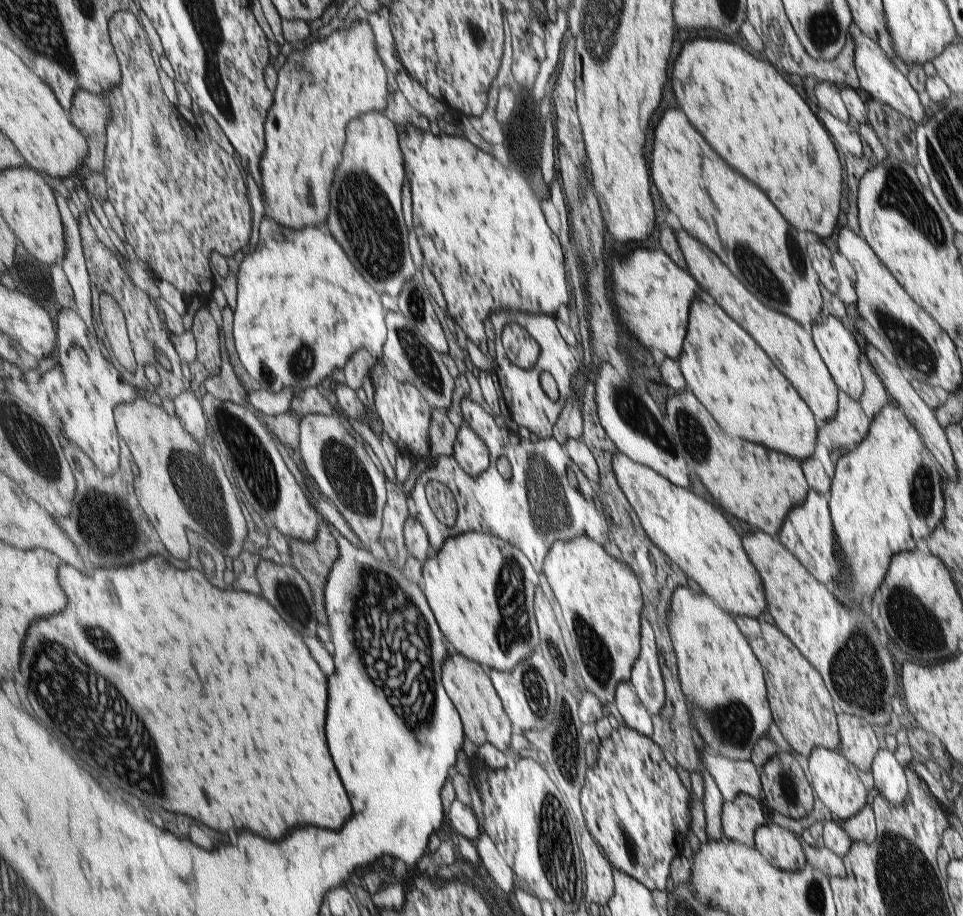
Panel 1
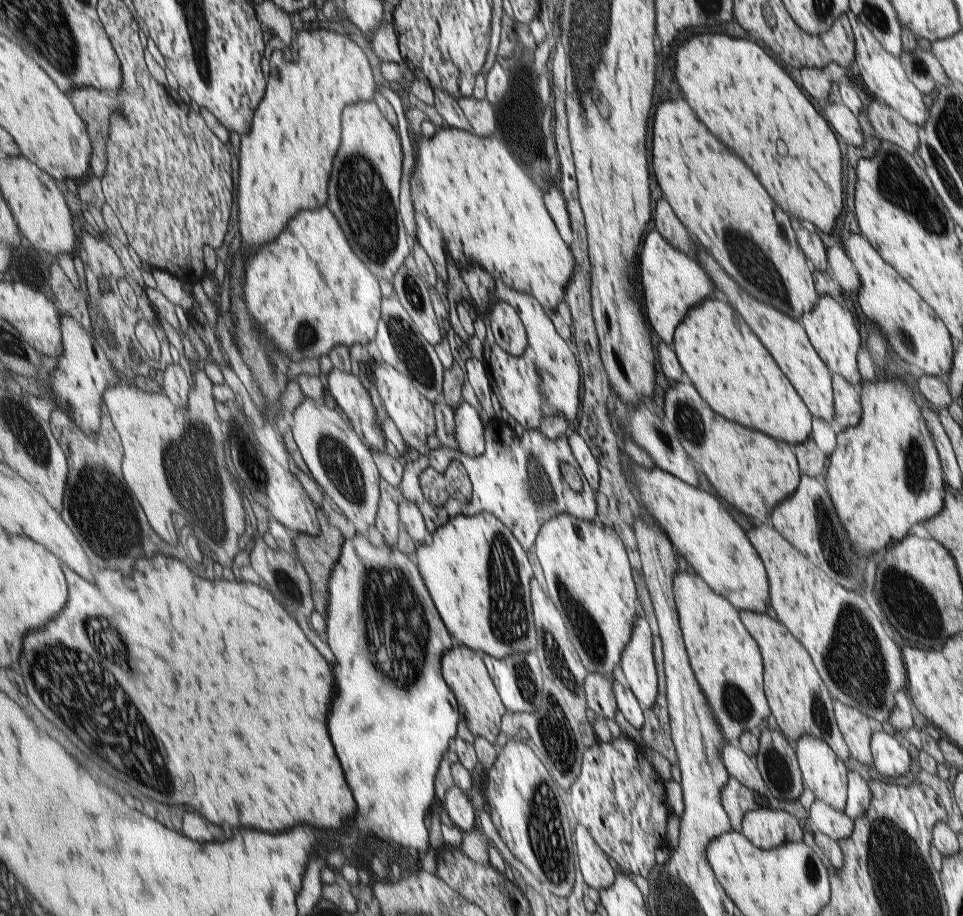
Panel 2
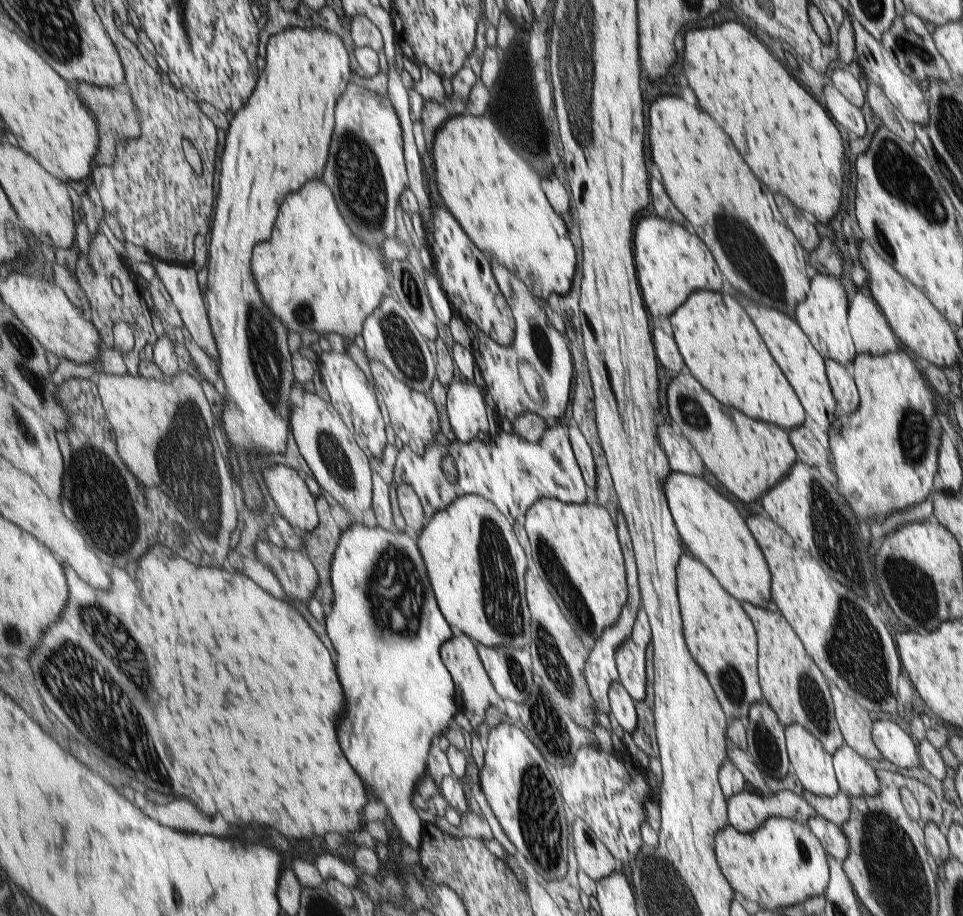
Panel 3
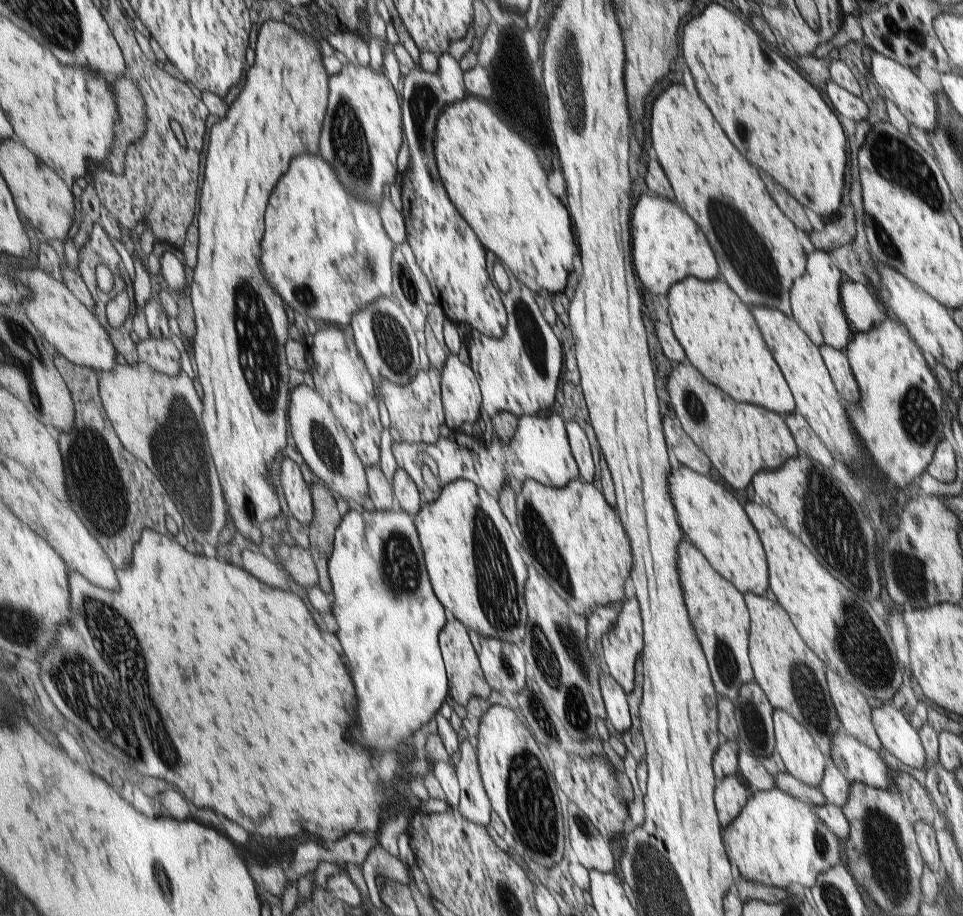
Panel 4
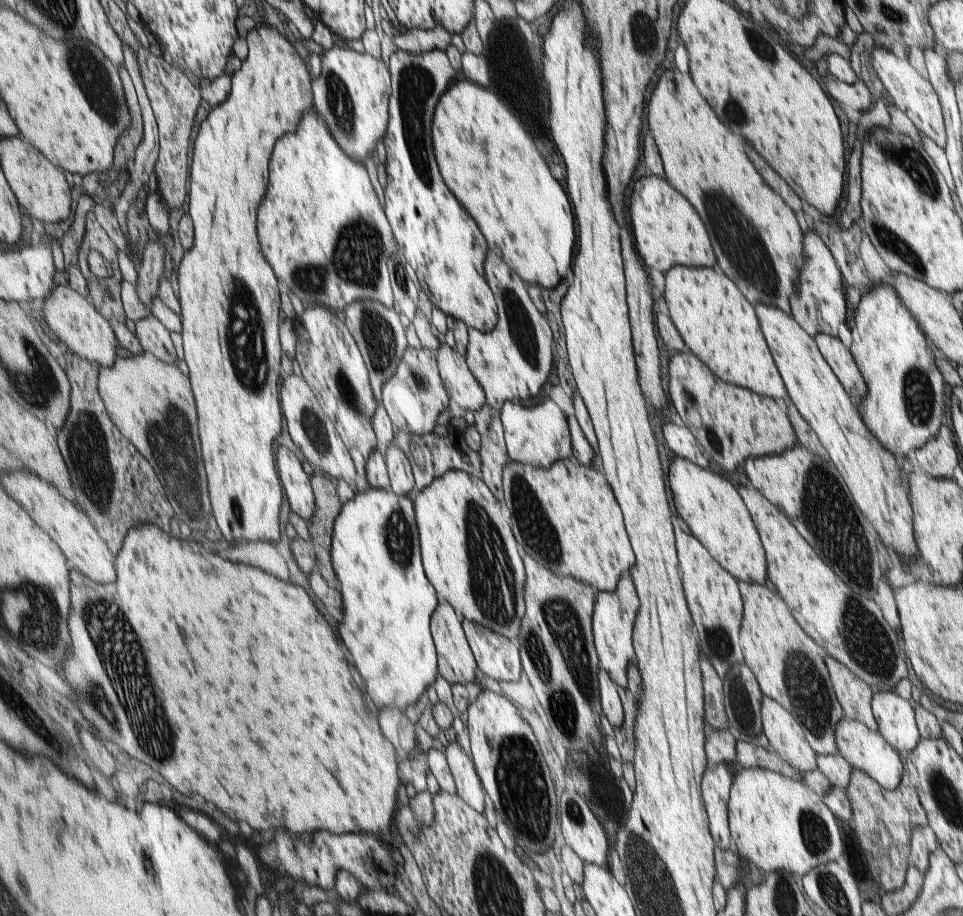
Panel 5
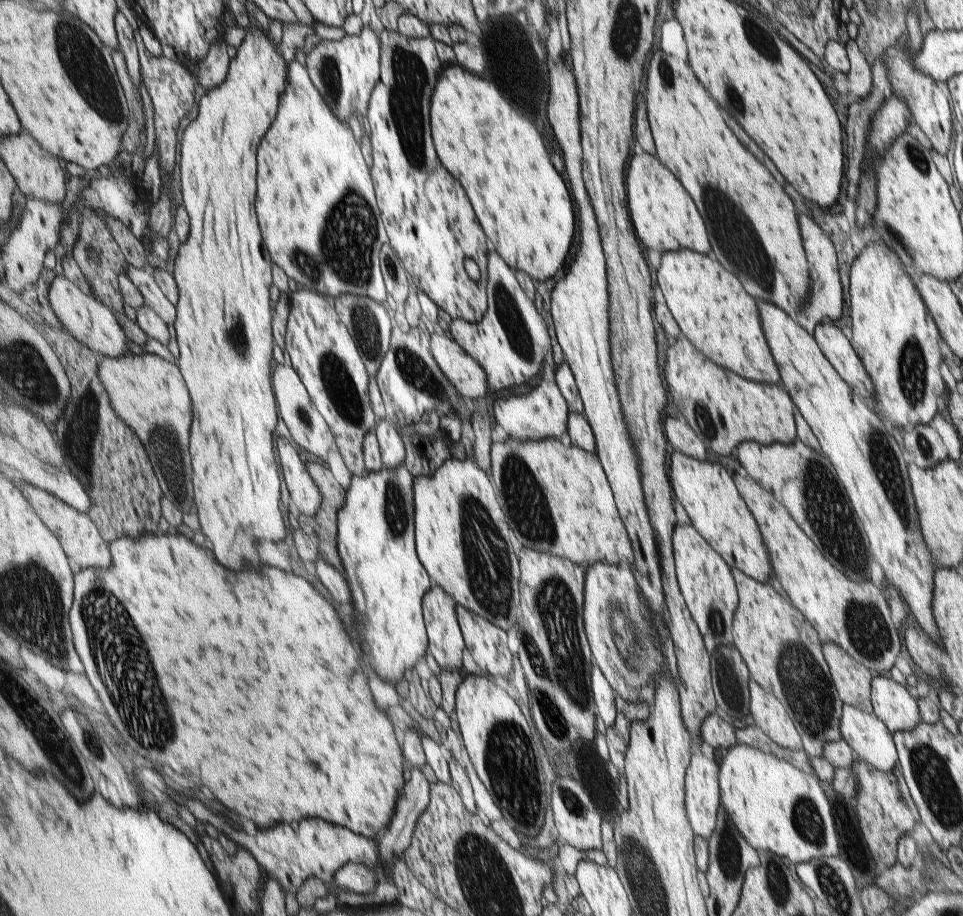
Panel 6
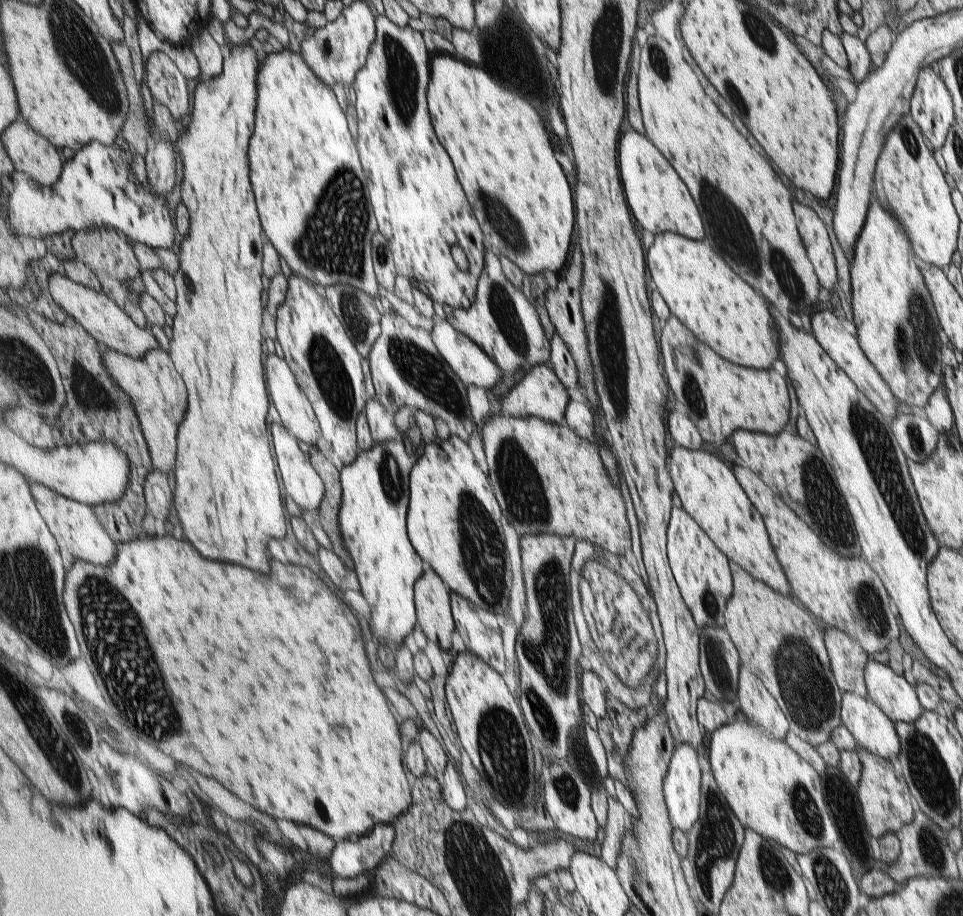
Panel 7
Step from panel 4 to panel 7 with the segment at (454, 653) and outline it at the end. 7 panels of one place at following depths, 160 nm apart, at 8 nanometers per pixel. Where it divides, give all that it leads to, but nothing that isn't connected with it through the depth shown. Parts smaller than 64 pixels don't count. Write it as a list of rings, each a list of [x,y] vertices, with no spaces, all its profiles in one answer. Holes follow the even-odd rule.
[[[424,561],[424,575],[418,580],[416,593],[418,623],[427,641],[438,644],[445,652],[451,652],[457,629],[450,596],[446,582]]]

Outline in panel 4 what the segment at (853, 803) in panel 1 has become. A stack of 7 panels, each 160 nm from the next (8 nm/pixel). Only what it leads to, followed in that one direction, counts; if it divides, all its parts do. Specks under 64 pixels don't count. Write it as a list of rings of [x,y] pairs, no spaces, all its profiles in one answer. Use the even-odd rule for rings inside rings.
[[[772,709],[772,727],[774,750],[779,753],[786,772],[807,786],[817,787],[826,762],[810,731],[779,709]]]

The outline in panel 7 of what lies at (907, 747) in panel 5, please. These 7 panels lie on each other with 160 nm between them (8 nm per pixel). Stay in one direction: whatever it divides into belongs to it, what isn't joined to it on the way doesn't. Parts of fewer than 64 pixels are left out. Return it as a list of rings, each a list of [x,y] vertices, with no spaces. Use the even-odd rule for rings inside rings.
[[[869,658],[864,664],[864,685],[868,699],[879,707],[879,710],[886,714],[886,717],[892,722],[902,722],[911,724],[921,713],[922,708],[917,700],[914,688],[911,687],[902,676],[897,676],[887,665],[880,664]]]

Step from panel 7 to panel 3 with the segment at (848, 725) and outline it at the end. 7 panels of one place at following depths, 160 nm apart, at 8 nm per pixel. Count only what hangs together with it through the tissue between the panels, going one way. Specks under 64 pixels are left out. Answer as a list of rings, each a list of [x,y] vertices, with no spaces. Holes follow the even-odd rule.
[[[843,744],[832,755],[838,790],[847,798],[873,796],[878,791],[875,771],[863,757]]]

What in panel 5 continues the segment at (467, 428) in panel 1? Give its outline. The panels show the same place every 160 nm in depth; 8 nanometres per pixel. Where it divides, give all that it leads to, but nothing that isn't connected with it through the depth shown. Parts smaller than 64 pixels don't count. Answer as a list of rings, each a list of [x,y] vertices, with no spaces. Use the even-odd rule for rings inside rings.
[[[443,343],[437,352],[437,358],[451,400],[464,410],[481,410],[486,403],[486,392],[474,372],[471,372],[466,356]]]

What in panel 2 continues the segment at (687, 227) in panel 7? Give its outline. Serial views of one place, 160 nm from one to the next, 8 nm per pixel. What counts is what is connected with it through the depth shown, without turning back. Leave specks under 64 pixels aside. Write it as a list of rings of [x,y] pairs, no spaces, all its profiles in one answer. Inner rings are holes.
[[[657,231],[649,232],[643,239],[643,248],[637,262],[644,313],[651,323],[653,335],[665,344],[671,345],[675,329],[687,310],[702,300],[713,297],[713,283],[701,264],[689,260],[688,256],[669,246]]]

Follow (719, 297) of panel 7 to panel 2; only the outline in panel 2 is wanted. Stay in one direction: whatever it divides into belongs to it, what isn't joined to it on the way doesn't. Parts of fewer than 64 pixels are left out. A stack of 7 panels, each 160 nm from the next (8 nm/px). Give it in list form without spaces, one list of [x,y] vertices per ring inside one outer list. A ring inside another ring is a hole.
[[[712,297],[702,300],[699,306],[692,306],[675,329],[672,344],[684,379],[699,386],[699,394],[707,398],[707,406],[711,406],[711,410],[715,410],[716,414],[732,423],[783,441],[791,447],[808,440],[809,430],[812,430],[809,428],[809,410],[771,355],[729,303]]]

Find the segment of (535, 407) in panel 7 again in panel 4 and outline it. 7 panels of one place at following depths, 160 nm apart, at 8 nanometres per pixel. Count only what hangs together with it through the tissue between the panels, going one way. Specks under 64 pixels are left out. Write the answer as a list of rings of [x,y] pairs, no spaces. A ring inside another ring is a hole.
[[[553,413],[550,416],[525,415],[510,443],[493,440],[488,447],[461,430],[451,431],[449,438],[439,438],[435,444],[393,442],[399,468],[405,469],[417,484],[421,505],[436,501],[444,486],[459,479],[474,482],[499,500],[502,487],[511,483],[514,490],[533,479],[550,487],[565,488],[570,481],[579,480],[575,455],[570,445],[566,422]]]

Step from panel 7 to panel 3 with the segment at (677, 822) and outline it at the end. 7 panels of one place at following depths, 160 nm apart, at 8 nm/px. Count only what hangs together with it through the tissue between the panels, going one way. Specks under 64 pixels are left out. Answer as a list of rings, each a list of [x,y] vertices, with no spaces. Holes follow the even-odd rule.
[[[741,791],[726,800],[726,815],[729,824],[743,834],[758,829],[771,817],[783,817],[806,825],[815,811],[801,796],[789,791],[769,795]]]

